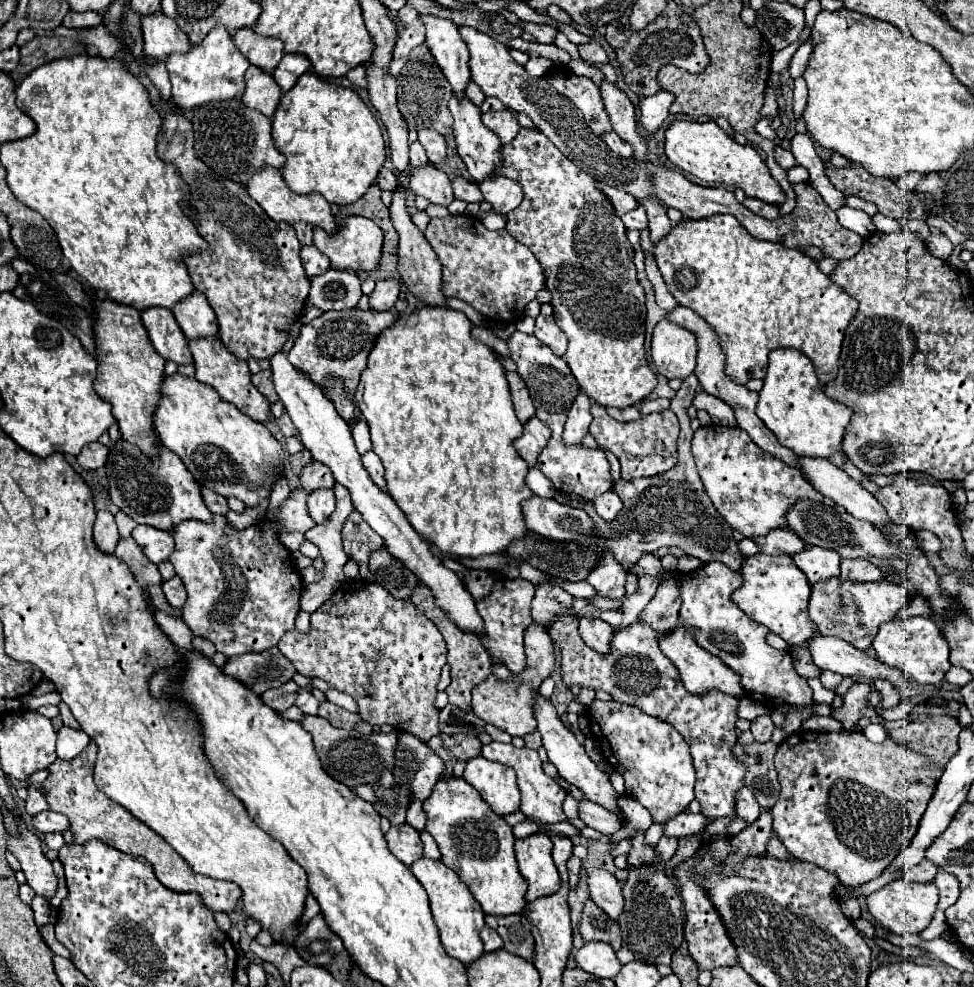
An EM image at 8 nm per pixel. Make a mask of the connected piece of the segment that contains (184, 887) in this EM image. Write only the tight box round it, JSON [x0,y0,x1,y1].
[42,742,242,912]

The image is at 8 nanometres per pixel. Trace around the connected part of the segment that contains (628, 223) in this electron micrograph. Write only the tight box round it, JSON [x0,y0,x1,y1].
[622,206,648,230]

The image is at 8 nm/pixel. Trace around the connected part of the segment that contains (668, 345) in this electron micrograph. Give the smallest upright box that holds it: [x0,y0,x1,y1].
[652,320,698,378]

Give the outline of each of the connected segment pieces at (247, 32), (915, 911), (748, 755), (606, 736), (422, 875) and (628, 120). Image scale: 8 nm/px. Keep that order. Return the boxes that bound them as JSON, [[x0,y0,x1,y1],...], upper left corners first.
[[234,28,284,74],[866,878,938,936],[734,742,780,810],[586,700,694,822],[410,858,486,966],[600,82,650,162]]

